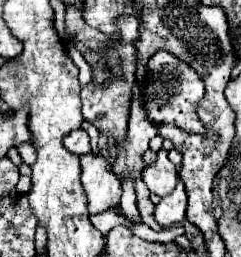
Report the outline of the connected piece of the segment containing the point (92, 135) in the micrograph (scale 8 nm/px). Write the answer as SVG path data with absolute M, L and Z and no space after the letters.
M84 120L84 122L82 123L81 128L86 130L86 132L89 135L92 153L99 154L100 153L100 147L98 145L99 132L97 128L86 120Z

